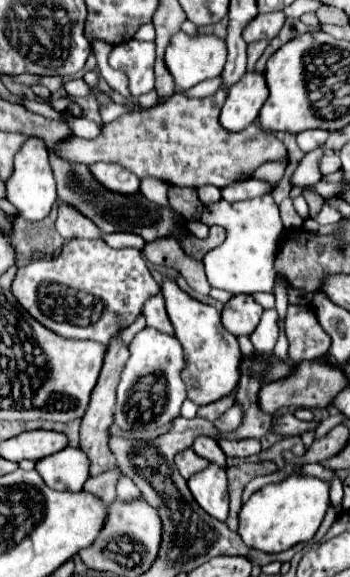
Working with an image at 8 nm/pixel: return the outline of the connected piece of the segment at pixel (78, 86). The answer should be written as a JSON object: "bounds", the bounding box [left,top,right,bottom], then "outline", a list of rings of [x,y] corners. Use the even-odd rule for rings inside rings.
{"bounds":[66,79,92,97],"outline":[[[72,79],[72,81],[68,81],[68,83],[66,83],[66,91],[68,91],[68,95],[72,95],[72,97],[86,97],[86,95],[92,93],[90,87],[88,87],[82,79]]]}

